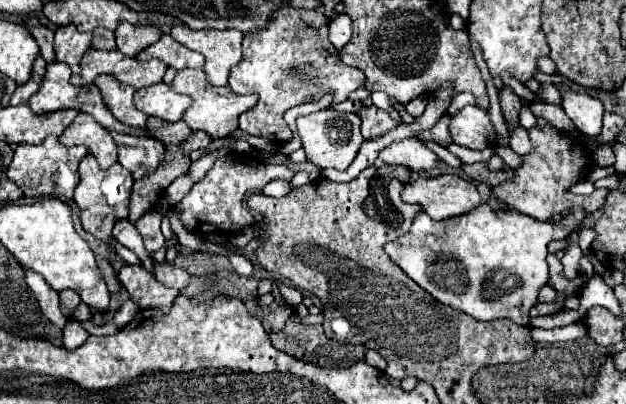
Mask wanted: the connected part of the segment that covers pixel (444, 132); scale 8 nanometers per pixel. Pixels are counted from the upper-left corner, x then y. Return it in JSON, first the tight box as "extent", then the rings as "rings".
{"extent":[417,114,453,148],"rings":[[[445,114],[431,130],[417,132],[417,138],[419,140],[433,140],[435,144],[447,148],[447,146],[453,142],[453,140],[451,140],[451,134],[449,134],[449,122],[451,122],[451,116]]]}

